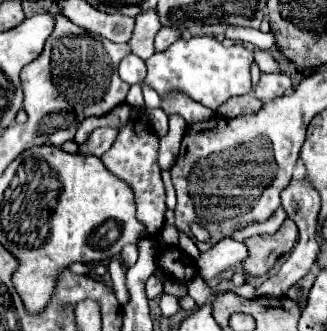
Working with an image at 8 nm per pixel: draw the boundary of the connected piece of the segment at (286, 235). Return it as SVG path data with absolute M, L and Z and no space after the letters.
M286 218L284 224L276 234L264 234L264 236L252 236L246 240L248 246L248 258L242 262L246 274L260 276L266 274L278 256L290 252L298 240L298 228L294 220Z

